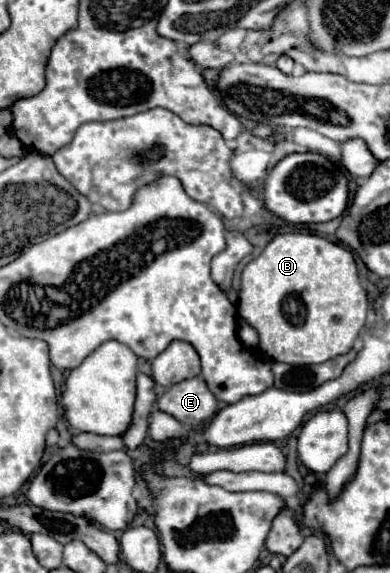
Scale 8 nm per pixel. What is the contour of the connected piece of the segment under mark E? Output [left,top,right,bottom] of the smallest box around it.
[155,377,217,427]

